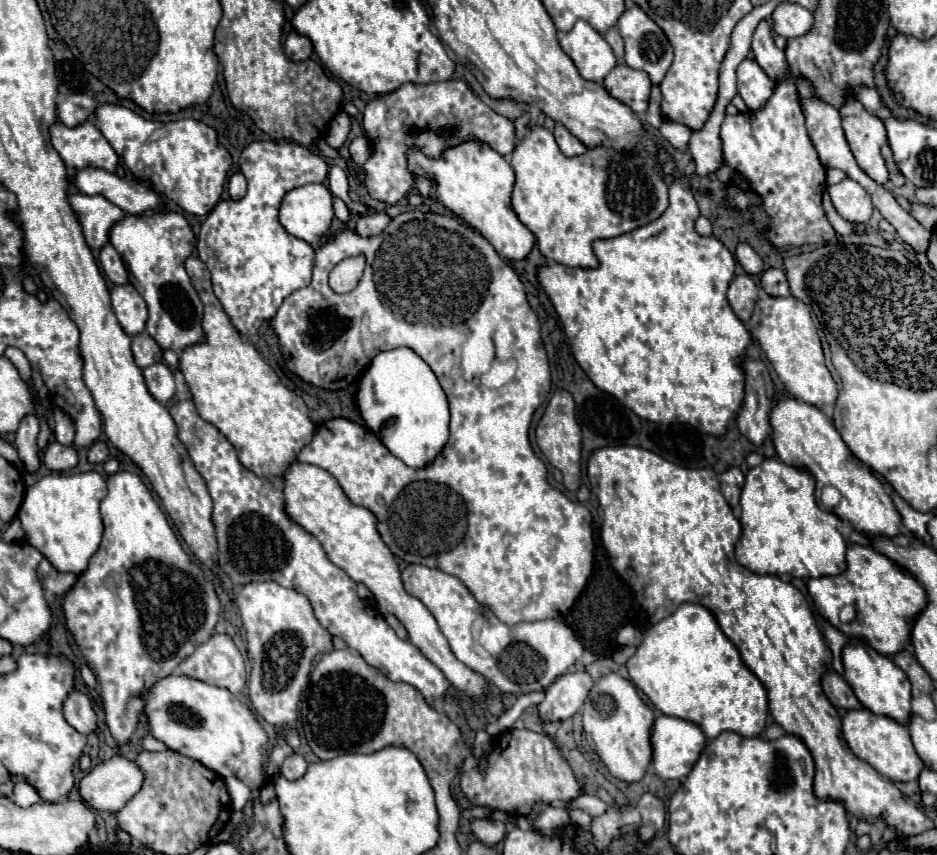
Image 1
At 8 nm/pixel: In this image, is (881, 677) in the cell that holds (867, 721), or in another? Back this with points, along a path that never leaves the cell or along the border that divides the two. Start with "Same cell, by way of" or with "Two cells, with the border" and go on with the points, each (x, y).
Two cells, with the border (861, 707), (871, 710), (874, 714), (892, 718), (898, 724), (908, 727)

